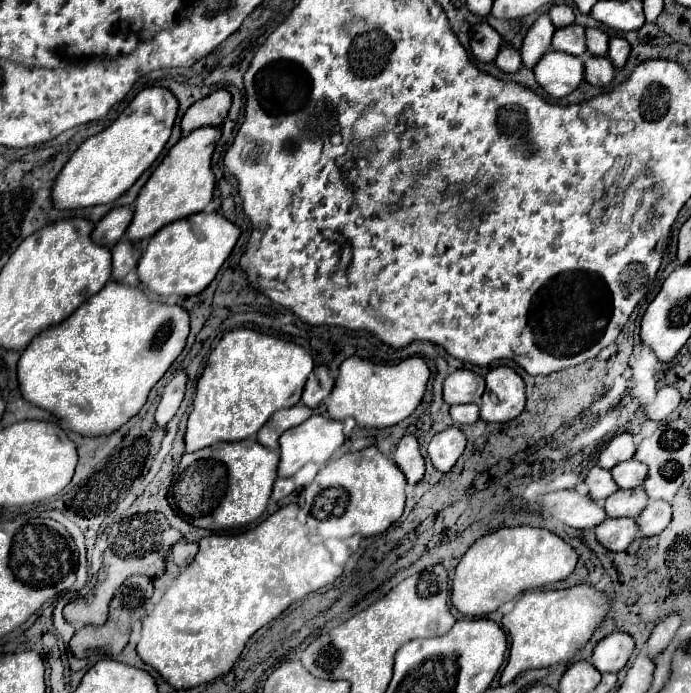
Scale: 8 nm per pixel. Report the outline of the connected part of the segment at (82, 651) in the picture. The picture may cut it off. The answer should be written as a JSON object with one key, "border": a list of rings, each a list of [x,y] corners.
{"border":[[[130,576],[116,592],[116,596],[110,602],[110,616],[106,620],[106,628],[82,628],[78,630],[72,640],[70,640],[70,652],[76,658],[86,658],[88,652],[104,652],[106,656],[116,656],[118,652],[124,650],[128,644],[128,634],[130,634],[130,624],[132,624],[132,614],[142,612],[142,604],[152,596],[152,580],[146,576]]]}

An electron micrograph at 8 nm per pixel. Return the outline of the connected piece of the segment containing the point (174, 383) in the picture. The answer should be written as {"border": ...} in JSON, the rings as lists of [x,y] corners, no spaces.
{"border":[[[180,372],[164,388],[160,404],[156,408],[156,422],[160,428],[164,428],[168,424],[168,420],[176,414],[182,398],[184,398],[184,386],[186,386],[186,372]]]}

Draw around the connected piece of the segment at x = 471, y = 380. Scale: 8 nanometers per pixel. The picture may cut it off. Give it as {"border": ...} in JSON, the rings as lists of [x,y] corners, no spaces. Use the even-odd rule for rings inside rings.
{"border":[[[456,370],[444,380],[444,402],[446,404],[468,404],[478,402],[484,392],[484,378],[470,370]]]}

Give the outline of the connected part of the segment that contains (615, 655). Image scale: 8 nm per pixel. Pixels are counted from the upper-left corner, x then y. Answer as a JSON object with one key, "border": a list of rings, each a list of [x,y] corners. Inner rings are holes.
{"border":[[[612,632],[602,638],[592,652],[592,664],[600,672],[618,672],[626,666],[634,650],[634,638],[626,632]]]}

